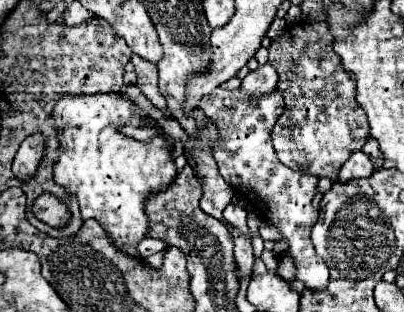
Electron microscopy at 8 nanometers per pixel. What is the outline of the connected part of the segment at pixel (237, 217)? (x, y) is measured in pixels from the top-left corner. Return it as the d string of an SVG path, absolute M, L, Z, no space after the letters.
M229 203L229 205L225 207L225 211L223 211L223 217L225 217L225 223L231 223L231 225L235 225L235 227L237 227L241 233L249 235L247 221L245 221L245 217L247 217L247 211L245 211L241 205Z

